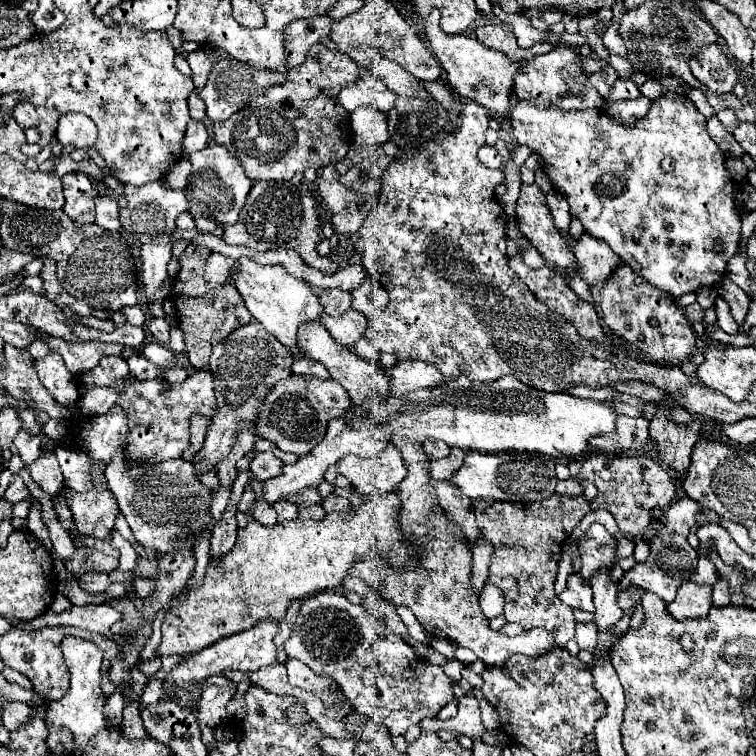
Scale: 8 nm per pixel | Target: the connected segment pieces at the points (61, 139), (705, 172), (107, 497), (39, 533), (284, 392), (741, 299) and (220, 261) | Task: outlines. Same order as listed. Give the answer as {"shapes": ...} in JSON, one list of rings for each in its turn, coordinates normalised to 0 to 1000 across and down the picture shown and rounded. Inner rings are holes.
{"shapes":[[[[90,149],[78,159],[74,172],[74,183],[83,196],[91,190],[99,192],[101,197],[124,196],[128,185],[130,173],[126,164],[115,153],[106,149]]],[[[878,122],[862,135],[860,148],[833,167],[817,164],[791,146],[749,148],[733,140],[712,143],[706,135],[685,132],[677,143],[675,164],[680,185],[714,204],[730,249],[746,257],[754,270],[754,286],[767,291],[780,312],[799,317],[825,349],[862,378],[897,394],[958,368],[960,347],[976,333],[981,296],[971,267],[971,238],[958,222],[960,206],[937,180],[934,156],[915,132],[892,122]],[[881,206],[892,209],[889,228],[873,222]],[[947,317],[955,320],[952,336],[942,333]]],[[[98,648],[87,651],[93,651],[90,669],[95,675],[101,701],[124,712],[143,712],[143,701],[151,698],[151,683],[156,680],[156,667],[148,651],[146,648],[138,651],[116,648],[108,653],[98,653]]],[[[40,656],[38,661],[42,669],[40,669],[40,680],[34,685],[34,696],[56,717],[56,722],[66,730],[69,728],[69,717],[63,712],[63,698],[56,690],[56,664],[48,656]]],[[[386,495],[384,500],[365,505],[354,516],[347,537],[341,540],[336,569],[344,579],[362,585],[373,598],[402,603],[429,579],[434,556],[452,550],[458,540],[463,540],[460,519],[444,503]]],[[[963,368],[952,370],[950,378],[947,378],[947,384],[950,384],[950,389],[963,399],[971,423],[974,423],[976,429],[981,429],[984,421],[987,421],[987,413],[989,413],[989,402],[992,402],[989,389],[987,389],[981,381],[976,381],[976,378],[974,378],[968,370],[963,370]]],[[[280,333],[280,347],[272,349],[272,368],[275,373],[280,376],[302,376],[307,373],[304,368],[304,354],[310,352],[310,344],[296,339],[296,336],[288,336],[288,333]]]]}

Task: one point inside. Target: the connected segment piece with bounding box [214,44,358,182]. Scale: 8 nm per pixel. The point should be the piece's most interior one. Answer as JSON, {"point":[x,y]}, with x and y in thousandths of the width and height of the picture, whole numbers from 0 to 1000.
{"point":[343,177]}

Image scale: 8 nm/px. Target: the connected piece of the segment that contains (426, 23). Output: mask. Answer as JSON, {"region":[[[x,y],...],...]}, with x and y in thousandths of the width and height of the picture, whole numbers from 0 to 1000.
{"region":[[[571,11],[569,19],[550,19],[553,29],[561,37],[561,48],[563,56],[571,66],[571,71],[577,74],[577,79],[582,82],[582,87],[590,93],[593,98],[593,108],[595,114],[614,130],[638,138],[640,143],[657,148],[659,151],[673,149],[675,140],[675,116],[680,108],[680,98],[688,93],[690,82],[675,82],[667,71],[661,71],[659,66],[651,66],[646,61],[640,61],[638,56],[632,56],[624,48],[614,48],[614,45],[590,45],[582,37],[582,13]]]}

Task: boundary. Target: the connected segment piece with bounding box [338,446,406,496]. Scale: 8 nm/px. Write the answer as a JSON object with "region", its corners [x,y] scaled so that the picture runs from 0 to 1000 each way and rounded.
{"region":[[[513,590],[513,595],[495,606],[474,606],[463,601],[447,611],[447,624],[452,627],[452,622],[476,656],[503,653],[503,632],[529,638],[537,630],[537,616],[524,590]]]}

